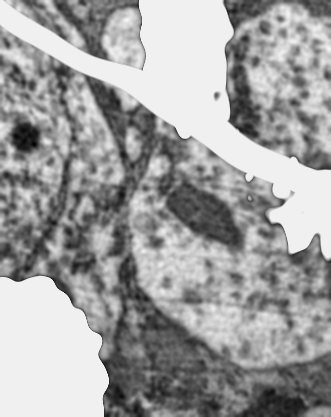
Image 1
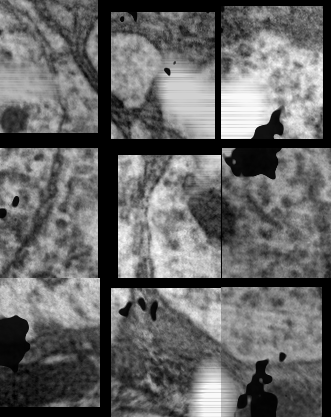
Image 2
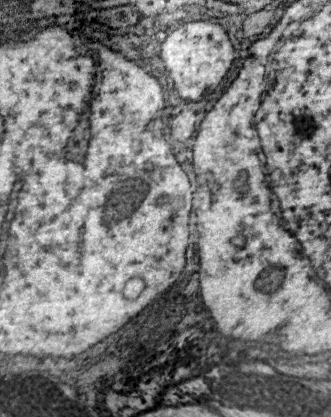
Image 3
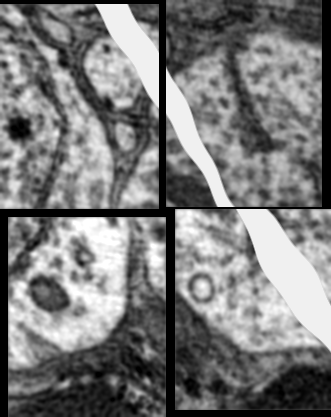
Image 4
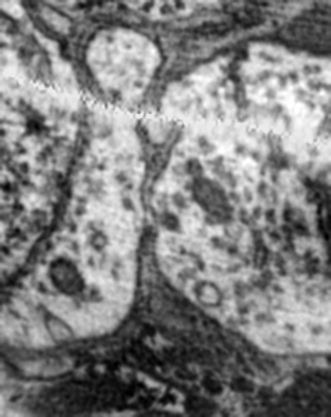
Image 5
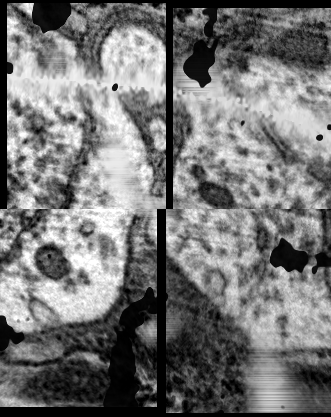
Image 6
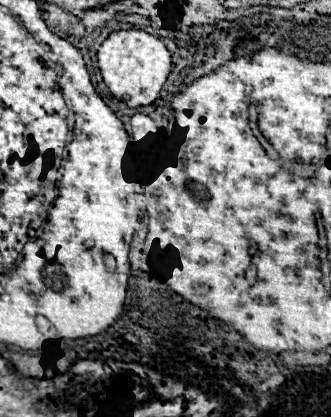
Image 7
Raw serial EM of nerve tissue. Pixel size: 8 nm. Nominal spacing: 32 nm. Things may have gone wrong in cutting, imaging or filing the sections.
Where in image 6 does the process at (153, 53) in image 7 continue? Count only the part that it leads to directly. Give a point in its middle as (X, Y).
(134, 62)

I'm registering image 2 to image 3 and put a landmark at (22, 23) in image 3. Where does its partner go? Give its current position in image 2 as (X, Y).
(299, 29)

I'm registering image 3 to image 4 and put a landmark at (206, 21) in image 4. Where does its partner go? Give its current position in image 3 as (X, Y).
(120, 28)

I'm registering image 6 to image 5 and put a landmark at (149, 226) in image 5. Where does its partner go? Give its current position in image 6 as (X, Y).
(142, 211)

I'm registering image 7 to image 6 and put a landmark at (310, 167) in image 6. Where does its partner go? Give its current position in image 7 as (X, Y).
(291, 166)

